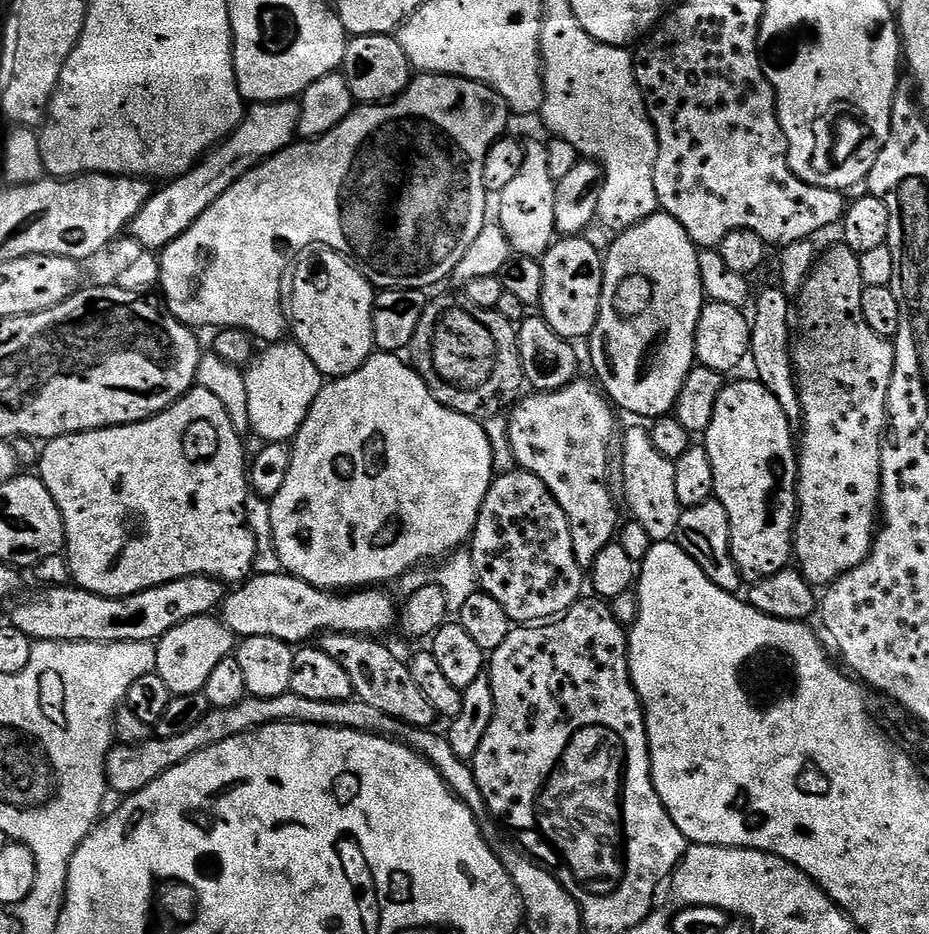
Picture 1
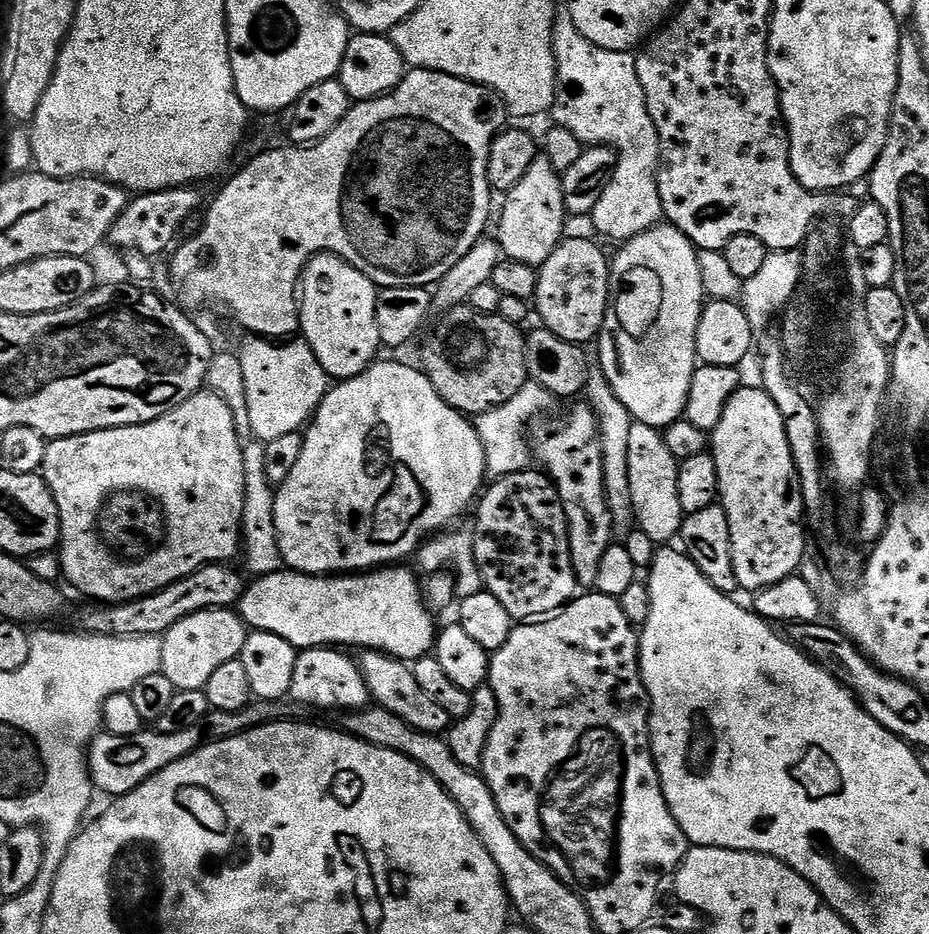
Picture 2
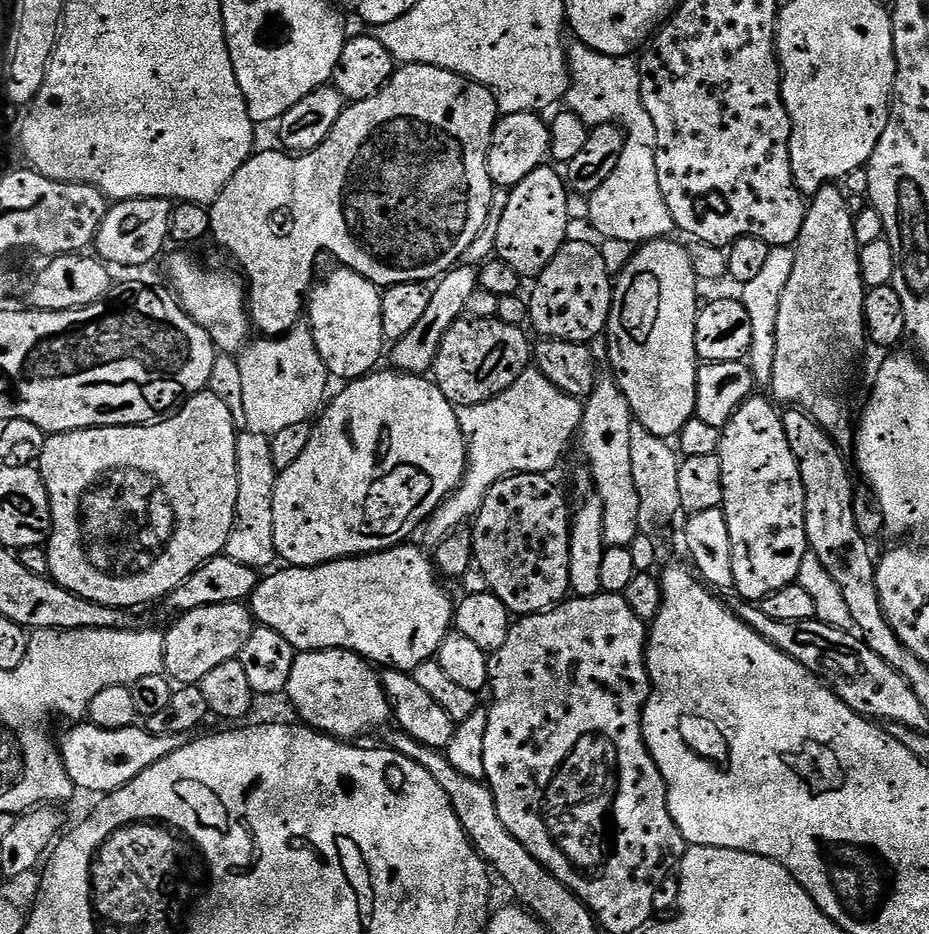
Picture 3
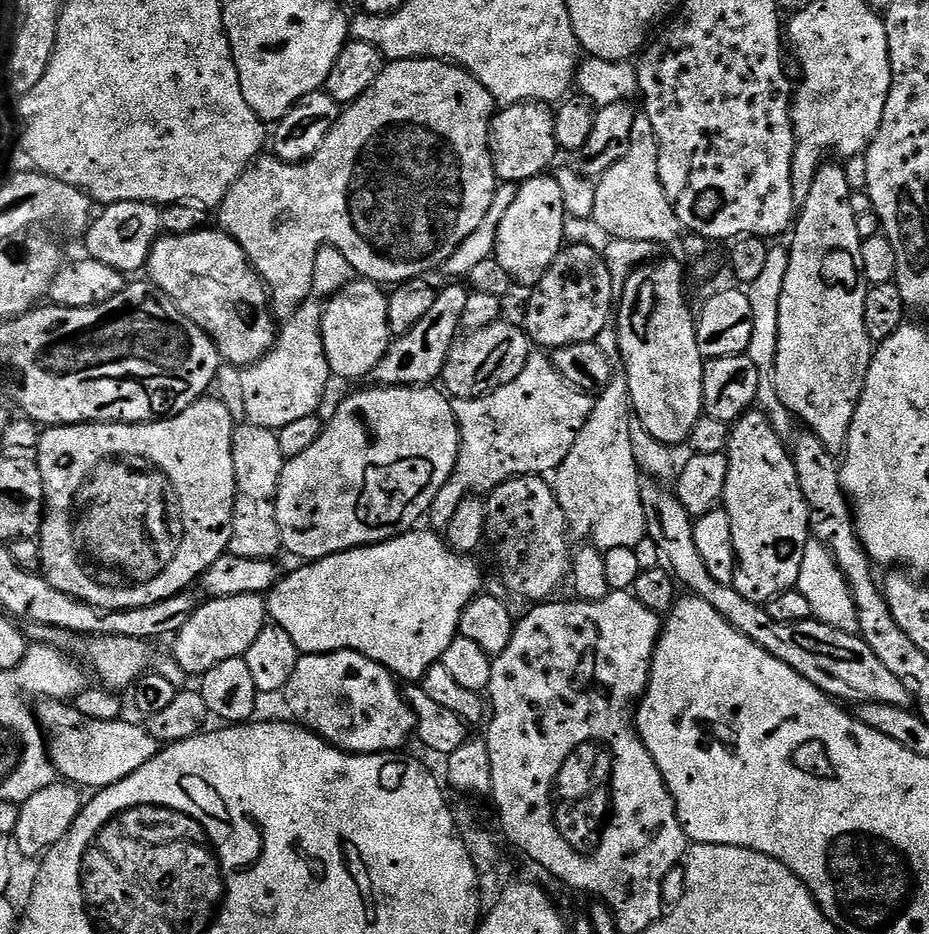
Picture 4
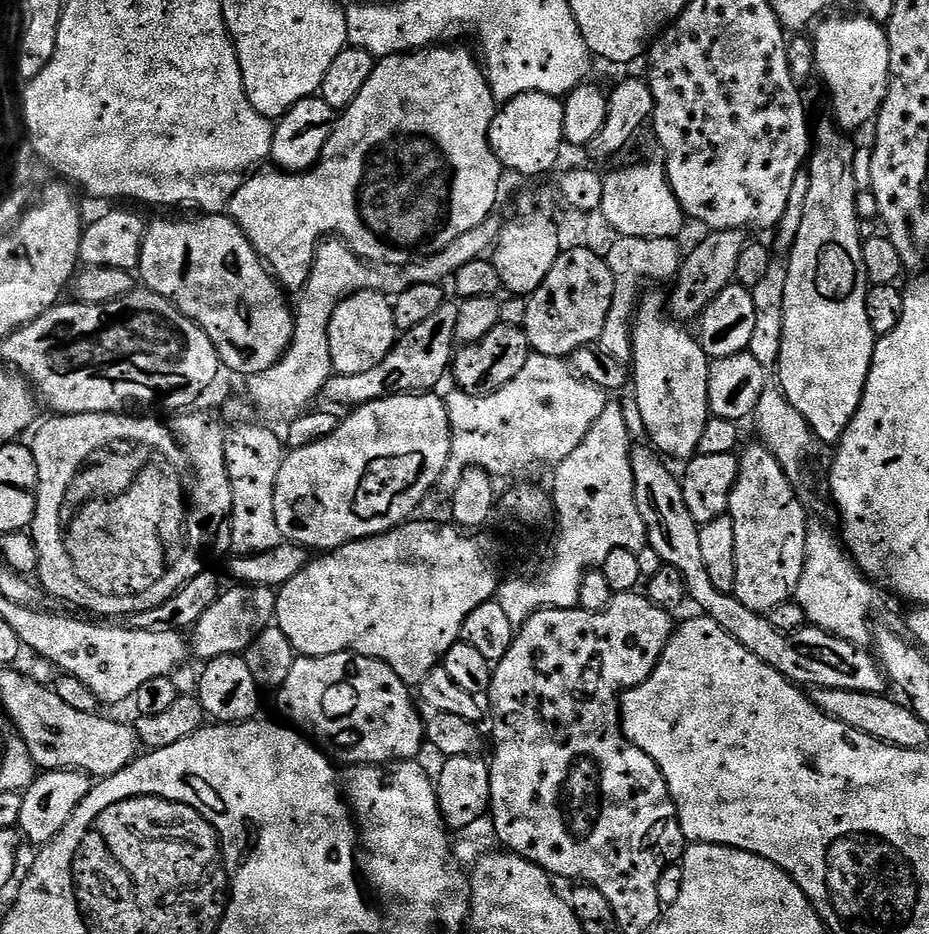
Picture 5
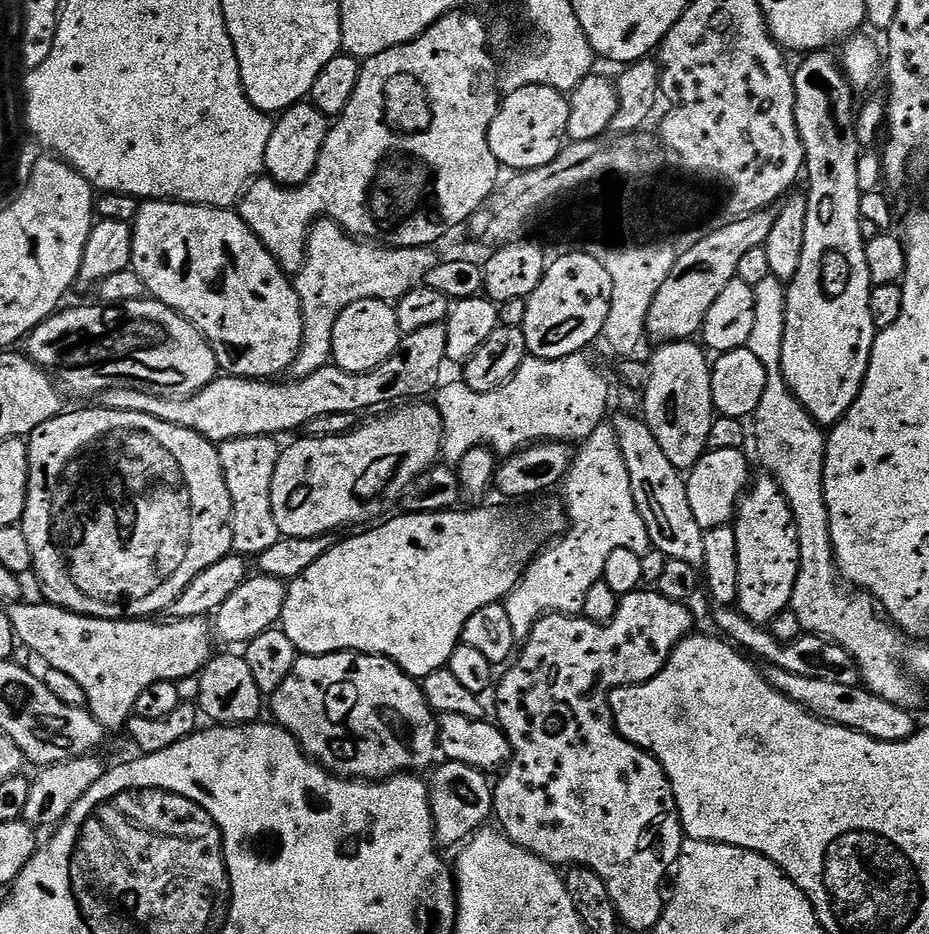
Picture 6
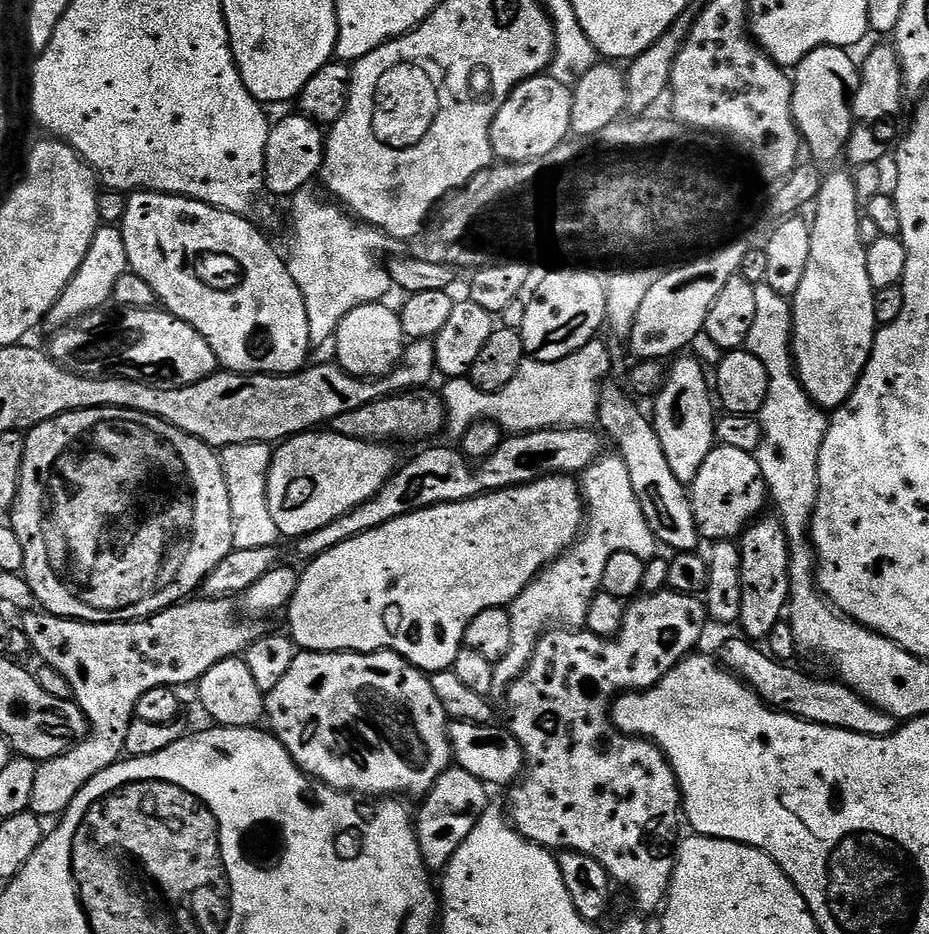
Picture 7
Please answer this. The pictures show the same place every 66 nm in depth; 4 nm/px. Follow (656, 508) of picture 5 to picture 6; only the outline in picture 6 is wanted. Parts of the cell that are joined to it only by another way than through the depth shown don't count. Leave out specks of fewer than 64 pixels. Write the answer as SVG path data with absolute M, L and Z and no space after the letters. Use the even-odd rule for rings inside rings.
M620 414L617 417L614 420L616 437L622 456L626 458L630 490L634 490L638 514L642 514L642 522L646 522L649 545L655 551L666 554L669 560L703 565L705 529L694 522L690 498L686 498L688 485L681 469L676 468L670 458L666 458L662 446L658 446L658 438L654 438L650 426L639 415ZM720 606L715 610L716 624L720 627L719 635L745 653L751 654L757 661L765 660L765 665L781 668L790 674L802 674L806 678L826 678L830 682L842 682L845 686L861 683L860 668L856 665L855 658L835 640L804 634L794 644L780 644L767 627L750 622L735 607Z

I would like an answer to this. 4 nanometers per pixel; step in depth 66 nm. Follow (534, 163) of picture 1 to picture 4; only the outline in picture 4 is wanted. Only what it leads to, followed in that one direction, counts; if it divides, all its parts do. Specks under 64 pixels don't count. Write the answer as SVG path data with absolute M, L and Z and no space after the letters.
M552 174L525 180L517 187L514 202L510 202L498 226L494 258L506 269L506 274L510 274L513 285L531 290L548 273L554 258L558 258L565 247L563 186Z

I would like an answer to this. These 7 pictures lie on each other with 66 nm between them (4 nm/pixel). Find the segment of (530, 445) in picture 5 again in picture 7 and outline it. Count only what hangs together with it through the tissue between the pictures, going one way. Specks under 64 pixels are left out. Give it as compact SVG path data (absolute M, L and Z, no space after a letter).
M597 338L586 342L586 346L582 346L582 350L574 350L574 354L570 354L558 362L538 362L531 358L525 359L518 374L514 374L514 378L510 378L510 382L506 382L506 386L502 386L502 390L497 392L483 392L468 378L449 379L445 383L448 385L442 388L444 404L448 408L447 435L463 438L468 427L485 418L497 421L501 429L508 434L537 432L547 428L586 428L595 425L600 405L600 389L609 379L608 371L612 368L612 356L608 353L608 348L602 340Z

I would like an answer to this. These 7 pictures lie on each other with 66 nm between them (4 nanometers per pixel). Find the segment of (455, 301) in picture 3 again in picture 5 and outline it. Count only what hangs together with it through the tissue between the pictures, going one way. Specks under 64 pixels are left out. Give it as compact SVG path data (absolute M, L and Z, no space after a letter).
M445 302L438 306L431 318L426 318L414 330L403 333L397 339L396 345L374 366L374 370L366 370L363 374L333 374L328 385L323 388L323 399L332 404L341 404L344 410L360 408L382 398L391 396L410 396L413 394L428 394L443 382L449 375L454 359L454 349L457 347L456 331L458 330L459 303Z

